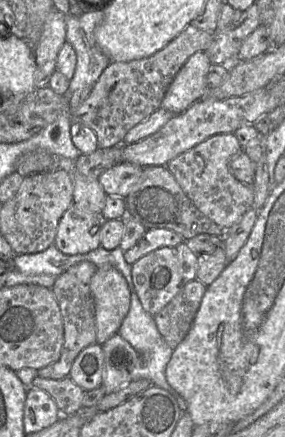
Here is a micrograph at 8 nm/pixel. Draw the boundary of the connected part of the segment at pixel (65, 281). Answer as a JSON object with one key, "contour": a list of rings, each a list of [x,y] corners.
{"contour":[[[83,261],[71,266],[56,277],[52,291],[63,320],[64,343],[60,358],[56,362],[37,370],[38,377],[52,380],[61,380],[68,377],[78,354],[84,348],[96,343],[95,306],[90,289],[90,280],[97,270],[96,265],[92,262]]]}

